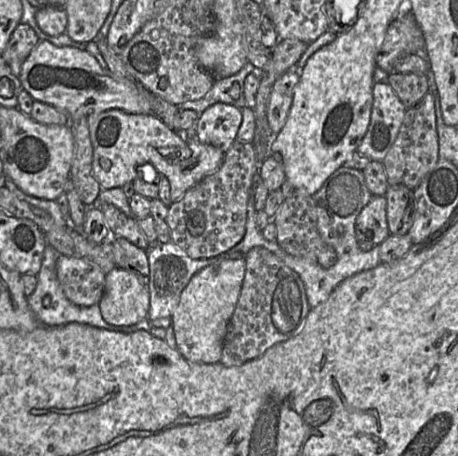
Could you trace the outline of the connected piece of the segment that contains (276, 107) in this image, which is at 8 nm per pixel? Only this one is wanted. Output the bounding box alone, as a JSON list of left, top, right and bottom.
[267,67,301,136]

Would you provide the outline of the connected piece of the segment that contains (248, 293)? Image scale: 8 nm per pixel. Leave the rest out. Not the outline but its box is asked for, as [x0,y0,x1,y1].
[220,247,309,367]

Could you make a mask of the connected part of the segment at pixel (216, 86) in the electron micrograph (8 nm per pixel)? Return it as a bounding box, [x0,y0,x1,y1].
[178,62,255,115]

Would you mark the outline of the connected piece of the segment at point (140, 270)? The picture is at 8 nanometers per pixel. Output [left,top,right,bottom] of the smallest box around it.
[112,237,150,285]

